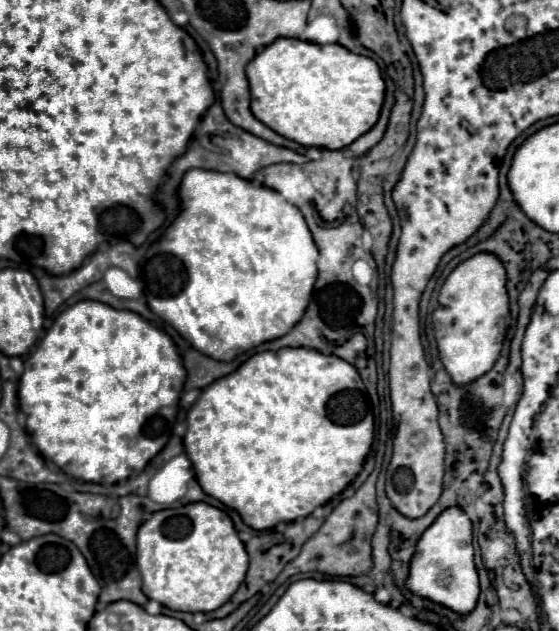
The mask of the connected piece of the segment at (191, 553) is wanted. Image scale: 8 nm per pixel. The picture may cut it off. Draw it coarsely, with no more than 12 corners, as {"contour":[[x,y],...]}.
{"contour":[[193,502],[137,534],[149,600],[223,606],[249,558],[227,512]]}

